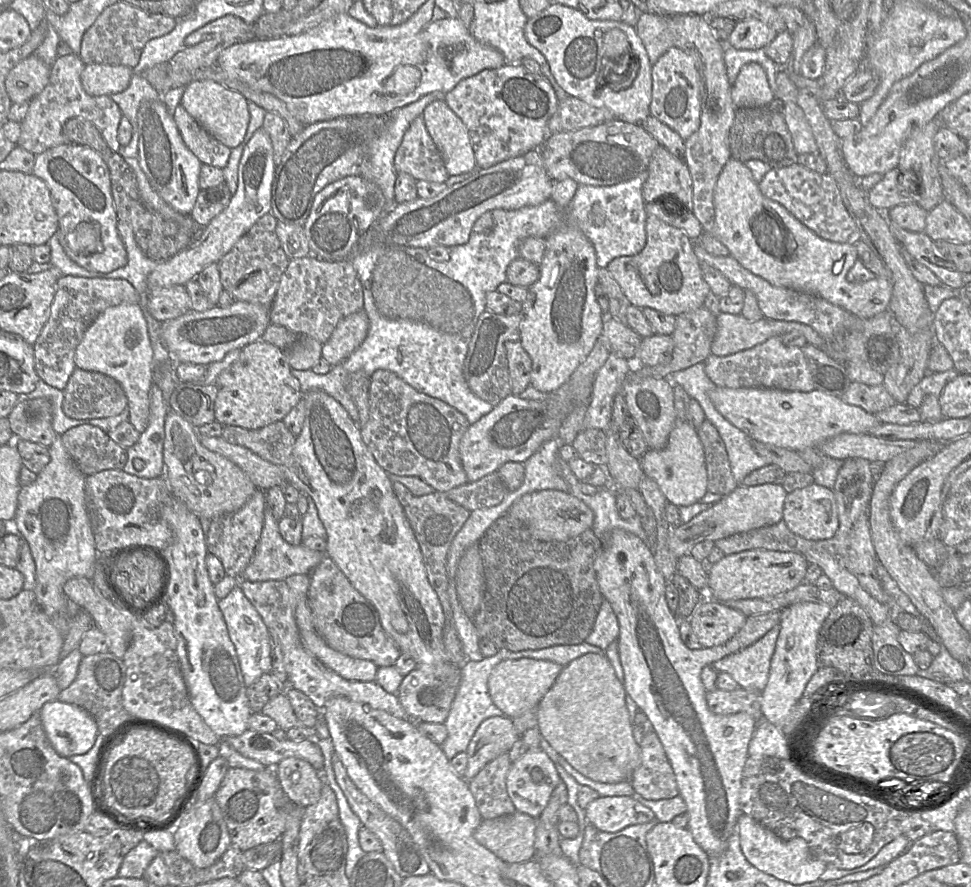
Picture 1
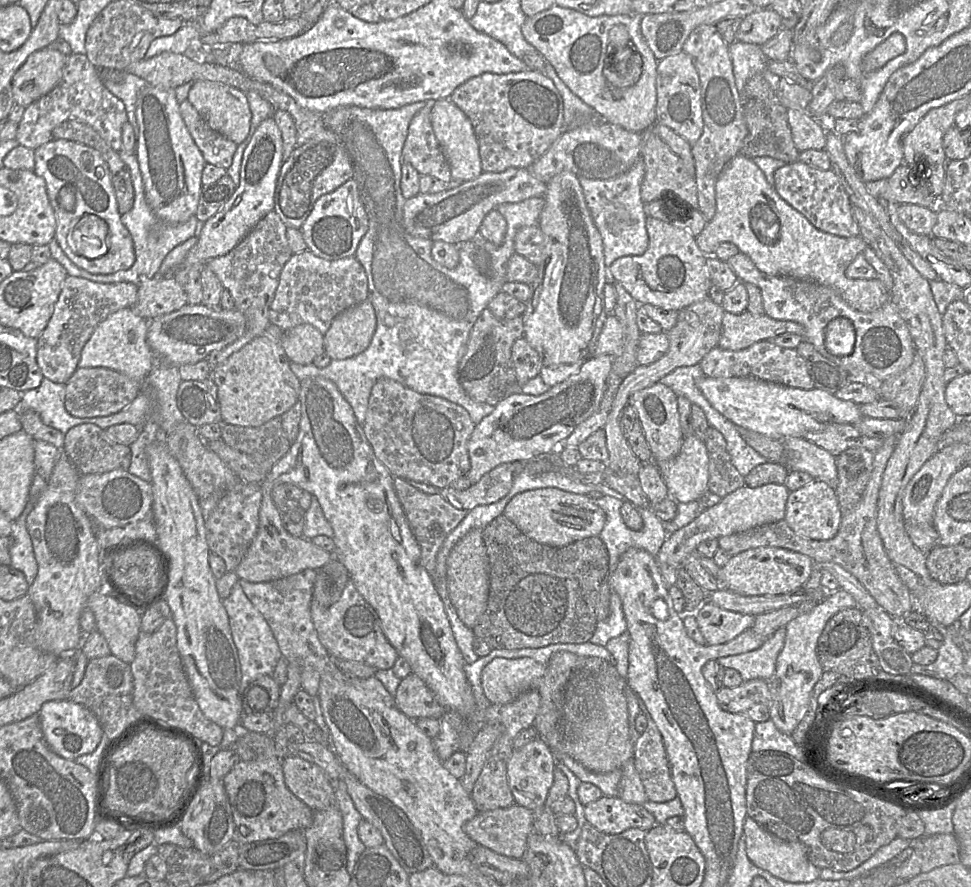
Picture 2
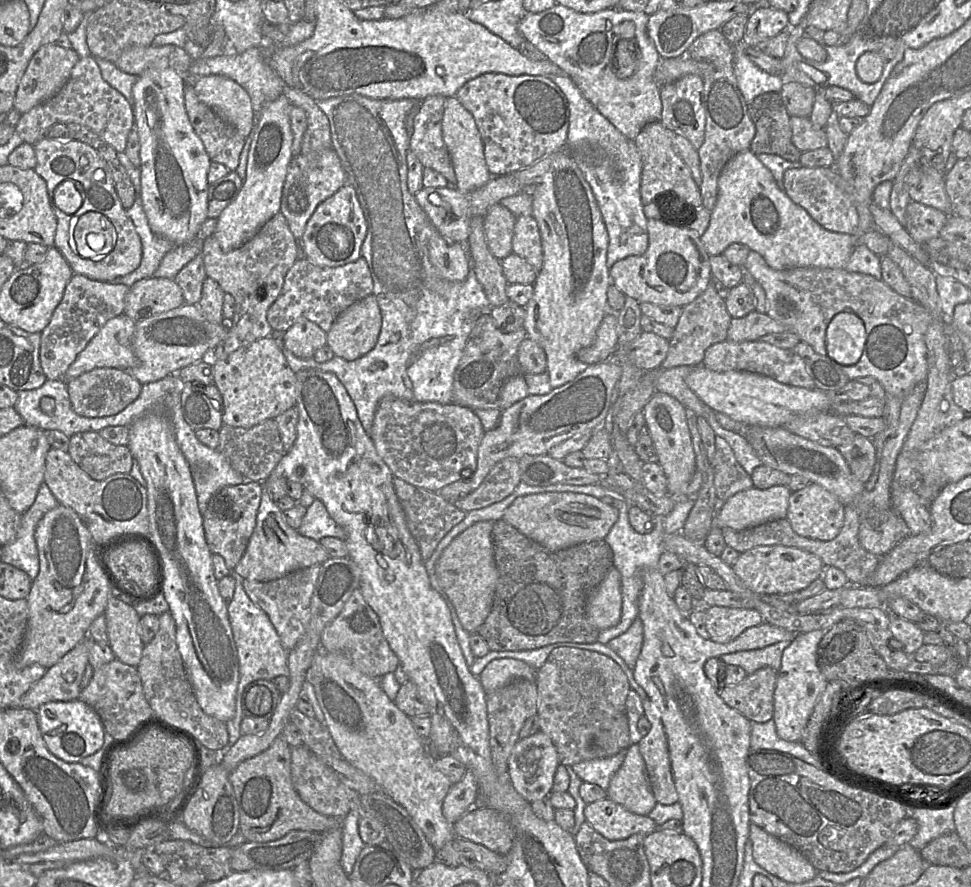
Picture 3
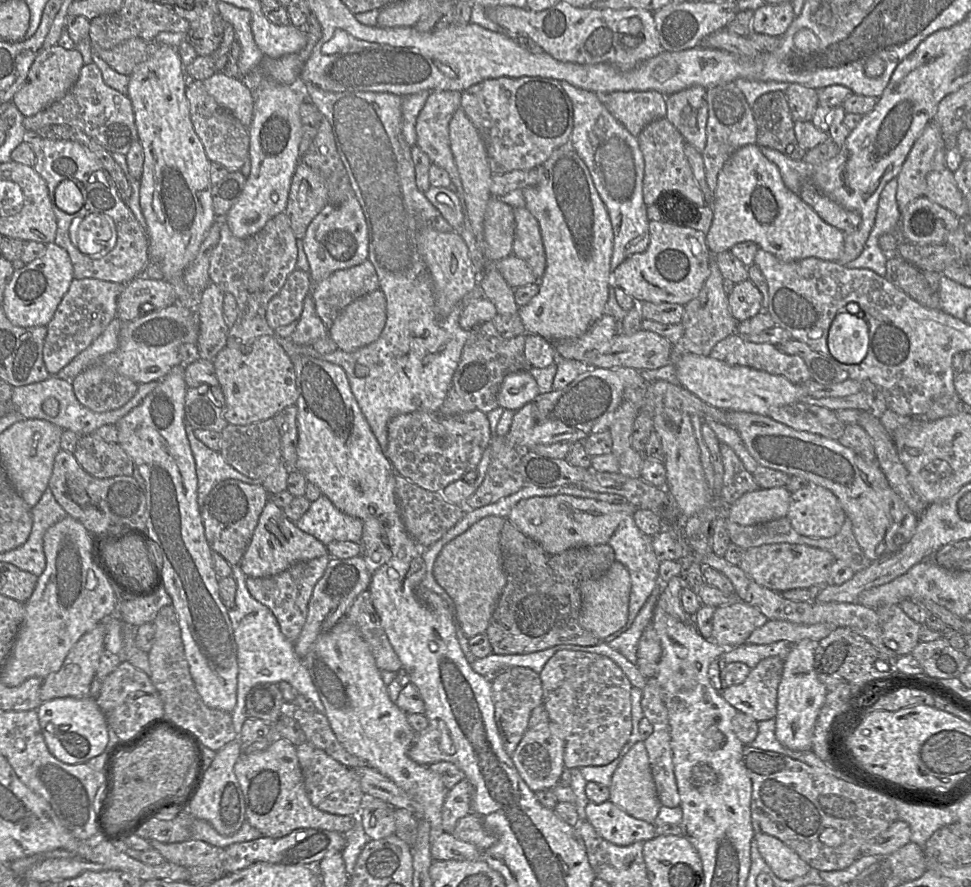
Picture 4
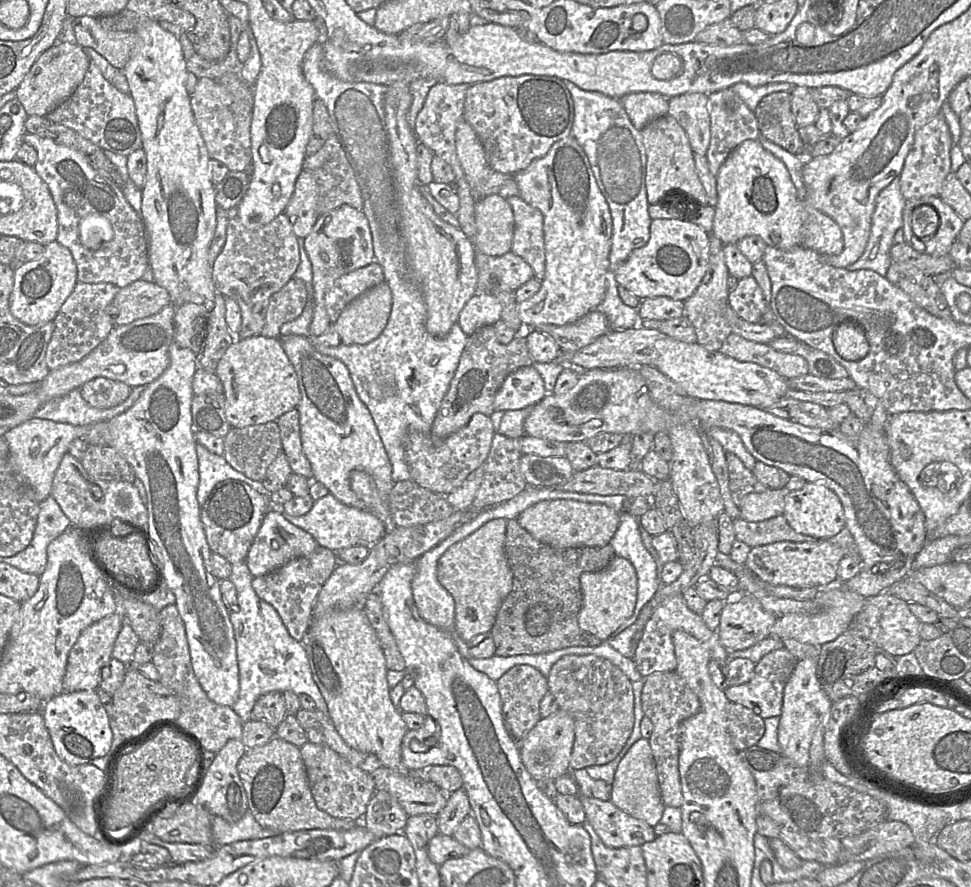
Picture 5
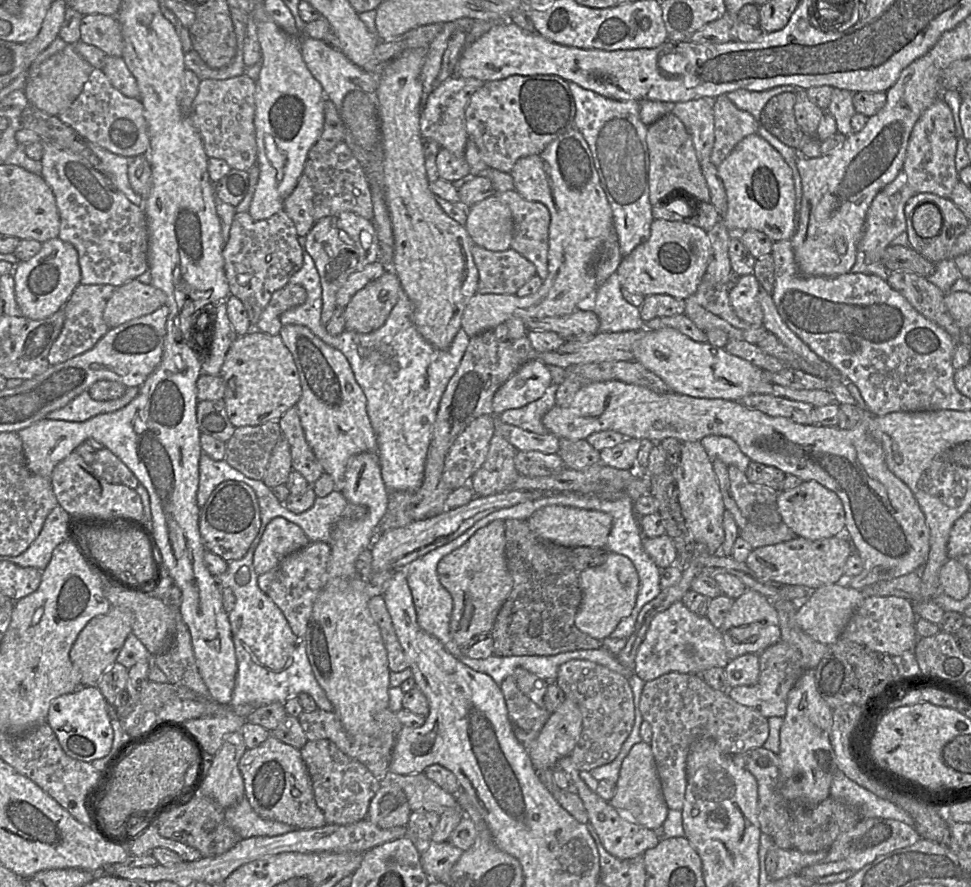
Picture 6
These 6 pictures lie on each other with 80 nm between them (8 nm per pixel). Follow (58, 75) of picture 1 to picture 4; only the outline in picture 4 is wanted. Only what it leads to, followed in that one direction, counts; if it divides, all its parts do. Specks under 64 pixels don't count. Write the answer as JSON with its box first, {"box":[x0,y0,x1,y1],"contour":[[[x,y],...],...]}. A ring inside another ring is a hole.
{"box":[23,63,138,155],"contour":[[[93,63],[84,64],[79,78],[66,95],[33,116],[24,117],[23,126],[28,134],[35,134],[49,125],[70,125],[79,128],[96,140],[110,153],[126,155],[138,139],[132,102],[128,95],[106,85],[100,69]]]}

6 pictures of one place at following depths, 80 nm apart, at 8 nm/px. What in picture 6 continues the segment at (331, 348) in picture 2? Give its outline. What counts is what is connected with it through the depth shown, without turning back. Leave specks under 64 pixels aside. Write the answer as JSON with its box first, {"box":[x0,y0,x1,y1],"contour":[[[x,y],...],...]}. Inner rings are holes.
{"box":[344,270,401,334],"contour":[[[393,270],[358,291],[344,309],[345,330],[361,334],[379,329],[399,298],[401,283]]]}

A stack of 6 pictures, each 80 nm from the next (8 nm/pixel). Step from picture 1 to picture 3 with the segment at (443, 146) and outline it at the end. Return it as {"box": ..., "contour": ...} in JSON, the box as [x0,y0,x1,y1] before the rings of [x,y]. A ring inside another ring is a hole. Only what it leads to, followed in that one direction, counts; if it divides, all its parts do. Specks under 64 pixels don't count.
{"box":[442,97,492,194],"contour":[[[455,97],[446,98],[442,118],[442,135],[456,175],[456,189],[469,194],[483,187],[492,177],[486,165],[484,147],[472,115]]]}

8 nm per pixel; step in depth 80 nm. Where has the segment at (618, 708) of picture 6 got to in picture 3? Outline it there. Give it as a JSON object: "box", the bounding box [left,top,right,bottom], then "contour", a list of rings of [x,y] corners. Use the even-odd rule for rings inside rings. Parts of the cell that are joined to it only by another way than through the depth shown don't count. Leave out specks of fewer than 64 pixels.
{"box":[535,647,631,766],"contour":[[[560,647],[554,649],[536,671],[535,681],[539,730],[552,740],[560,764],[572,766],[581,761],[613,756],[630,746],[626,700],[631,687],[627,676],[614,660],[594,651]]]}

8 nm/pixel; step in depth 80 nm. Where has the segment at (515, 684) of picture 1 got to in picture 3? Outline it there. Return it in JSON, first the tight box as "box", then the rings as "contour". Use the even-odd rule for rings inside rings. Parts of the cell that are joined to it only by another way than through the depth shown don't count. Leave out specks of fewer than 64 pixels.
{"box":[479,658,536,694],"contour":[[[505,658],[489,662],[479,676],[481,685],[490,694],[517,679],[535,679],[536,670],[521,660]]]}

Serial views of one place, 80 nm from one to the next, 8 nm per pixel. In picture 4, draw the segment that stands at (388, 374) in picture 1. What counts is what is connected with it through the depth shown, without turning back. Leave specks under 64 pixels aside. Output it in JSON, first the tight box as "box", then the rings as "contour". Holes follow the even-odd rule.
{"box":[385,410,492,493],"contour":[[[418,410],[389,421],[385,453],[398,475],[423,489],[441,493],[447,485],[477,468],[492,436],[487,415],[479,410],[452,417]]]}

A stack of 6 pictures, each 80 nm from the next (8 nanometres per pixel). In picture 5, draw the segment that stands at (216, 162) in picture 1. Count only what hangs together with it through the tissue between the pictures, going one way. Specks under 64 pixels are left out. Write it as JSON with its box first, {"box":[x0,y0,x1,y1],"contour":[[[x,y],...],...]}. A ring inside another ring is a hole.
{"box":[190,78,254,171],"contour":[[[200,78],[194,92],[190,95],[190,105],[209,157],[222,162],[230,171],[247,171],[252,161],[250,129],[254,106],[254,86],[241,85],[236,92],[229,92],[216,80]]]}

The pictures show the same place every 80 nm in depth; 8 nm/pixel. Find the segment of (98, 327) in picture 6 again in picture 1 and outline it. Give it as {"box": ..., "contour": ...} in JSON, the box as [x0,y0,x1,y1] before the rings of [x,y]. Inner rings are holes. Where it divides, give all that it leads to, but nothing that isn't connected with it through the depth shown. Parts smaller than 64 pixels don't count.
{"box":[33,275,139,390],"contour":[[[60,275],[50,316],[33,345],[35,369],[40,379],[52,387],[64,390],[76,368],[74,361],[76,348],[97,317],[109,307],[121,303],[139,304],[139,300],[139,293],[125,279]]]}

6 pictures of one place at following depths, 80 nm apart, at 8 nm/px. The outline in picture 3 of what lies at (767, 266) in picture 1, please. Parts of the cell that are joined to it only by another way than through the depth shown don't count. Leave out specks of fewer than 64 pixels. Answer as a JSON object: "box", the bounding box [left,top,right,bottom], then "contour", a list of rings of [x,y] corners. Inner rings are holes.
{"box":[700,149,890,270],"contour":[[[749,149],[734,155],[722,169],[716,204],[700,240],[710,256],[722,254],[730,244],[743,244],[760,254],[775,270],[801,267],[842,269],[857,245],[864,244],[876,255],[886,256],[890,244],[889,238],[876,228],[854,236],[831,232],[820,226],[778,187],[771,172]]]}

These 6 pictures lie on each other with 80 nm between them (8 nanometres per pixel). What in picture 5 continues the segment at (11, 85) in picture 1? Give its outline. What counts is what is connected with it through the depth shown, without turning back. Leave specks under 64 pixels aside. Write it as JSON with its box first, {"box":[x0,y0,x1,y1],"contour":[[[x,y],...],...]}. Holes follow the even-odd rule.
{"box":[16,43,90,116],"contour":[[[60,43],[44,51],[35,61],[21,84],[16,88],[16,97],[27,115],[46,116],[66,101],[82,82],[90,60],[78,44]]]}

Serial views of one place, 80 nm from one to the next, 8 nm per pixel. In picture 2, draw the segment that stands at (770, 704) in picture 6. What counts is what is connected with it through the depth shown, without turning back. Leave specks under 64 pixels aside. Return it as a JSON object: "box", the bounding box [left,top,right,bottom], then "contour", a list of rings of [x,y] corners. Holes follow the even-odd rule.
{"box":[716,679,770,723],"contour":[[[753,679],[737,687],[723,687],[716,692],[720,708],[733,714],[748,716],[759,723],[770,719],[770,692],[768,681]]]}

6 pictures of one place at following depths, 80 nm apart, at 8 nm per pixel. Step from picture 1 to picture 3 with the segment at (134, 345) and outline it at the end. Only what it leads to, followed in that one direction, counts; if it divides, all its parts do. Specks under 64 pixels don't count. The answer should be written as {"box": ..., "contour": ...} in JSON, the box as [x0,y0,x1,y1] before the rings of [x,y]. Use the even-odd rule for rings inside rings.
{"box":[62,313,138,383],"contour":[[[124,313],[110,319],[70,365],[62,380],[66,383],[95,368],[129,370],[138,365],[132,338],[136,322]]]}

